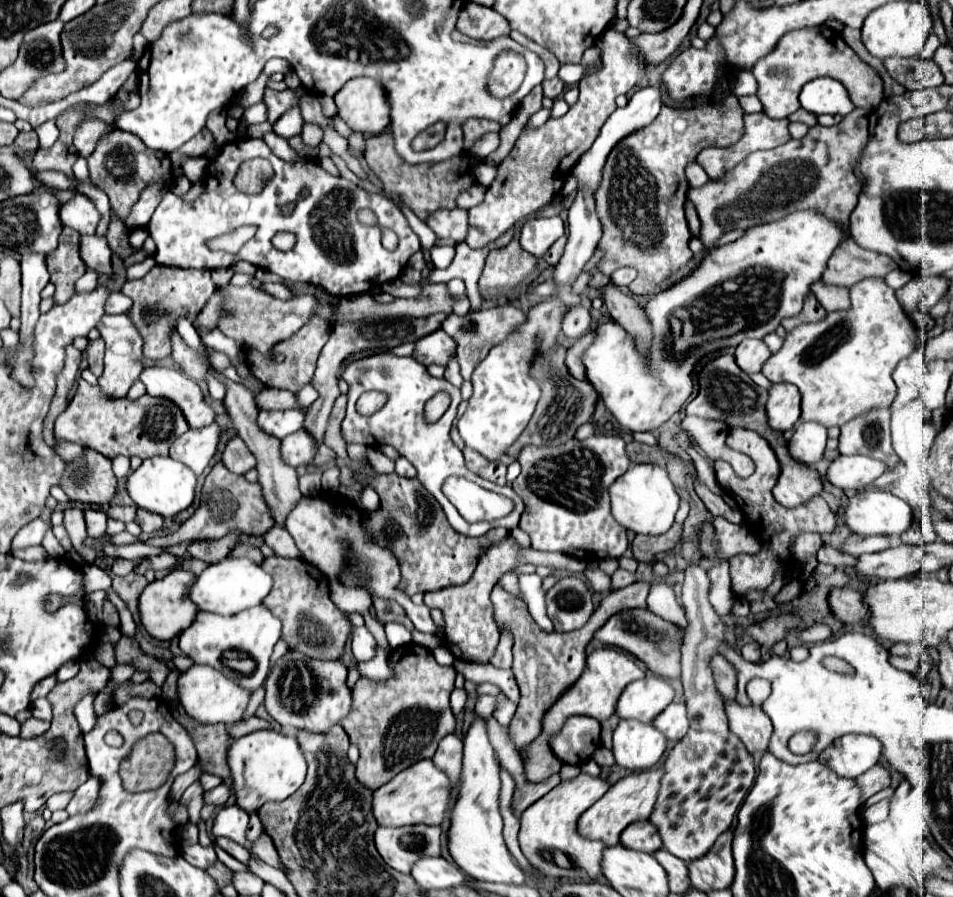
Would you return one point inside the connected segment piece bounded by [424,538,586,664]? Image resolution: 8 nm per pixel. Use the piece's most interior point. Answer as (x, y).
(470, 632)

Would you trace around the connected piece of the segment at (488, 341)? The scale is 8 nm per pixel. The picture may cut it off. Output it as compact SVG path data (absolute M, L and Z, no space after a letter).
M498 304L498 306L486 306L480 308L476 312L468 312L466 316L456 316L450 314L444 320L442 330L446 334L450 334L454 338L454 342L458 344L456 348L456 358L460 364L460 374L464 380L470 380L474 368L478 366L478 362L482 362L486 358L486 354L490 352L492 346L496 346L496 342L502 342L508 336L508 330L512 330L514 324L524 322L524 312L514 308L512 304Z

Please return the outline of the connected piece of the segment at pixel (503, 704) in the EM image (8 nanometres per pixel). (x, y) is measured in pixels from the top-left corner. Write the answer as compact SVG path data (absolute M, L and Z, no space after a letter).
M500 692L500 694L496 694L498 696L498 706L496 706L496 710L494 710L494 718L500 722L500 724L508 724L510 720L512 720L512 716L514 716L514 710L516 710L516 704L510 704L510 700Z

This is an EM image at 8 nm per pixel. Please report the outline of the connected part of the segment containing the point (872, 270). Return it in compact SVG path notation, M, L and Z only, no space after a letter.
M848 238L834 250L822 278L824 282L850 288L852 284L870 276L884 278L894 268L898 266L886 254L864 250L852 238Z

